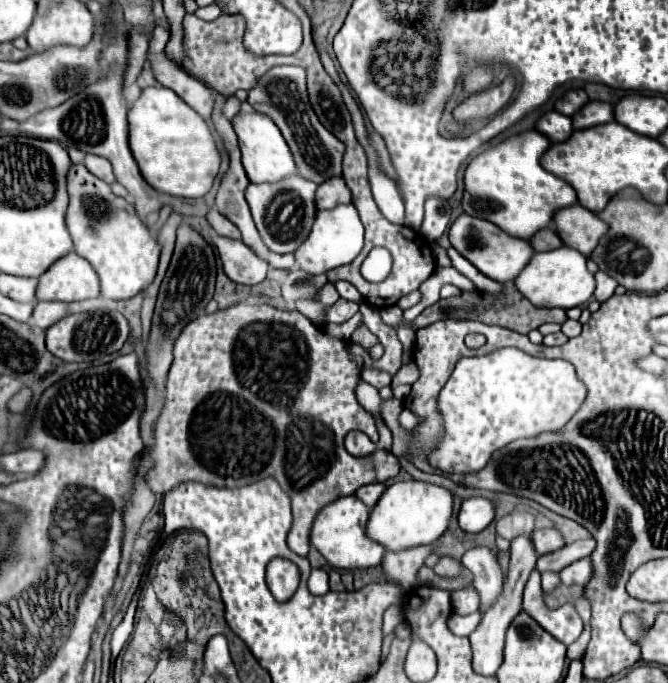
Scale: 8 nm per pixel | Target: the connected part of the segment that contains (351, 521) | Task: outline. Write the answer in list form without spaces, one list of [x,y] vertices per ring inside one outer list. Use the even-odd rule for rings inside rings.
[[[343,496],[323,510],[317,512],[313,528],[311,528],[311,546],[315,546],[321,556],[339,570],[363,570],[371,566],[379,566],[385,554],[385,548],[365,536],[365,524],[369,518],[369,508],[357,496]]]

